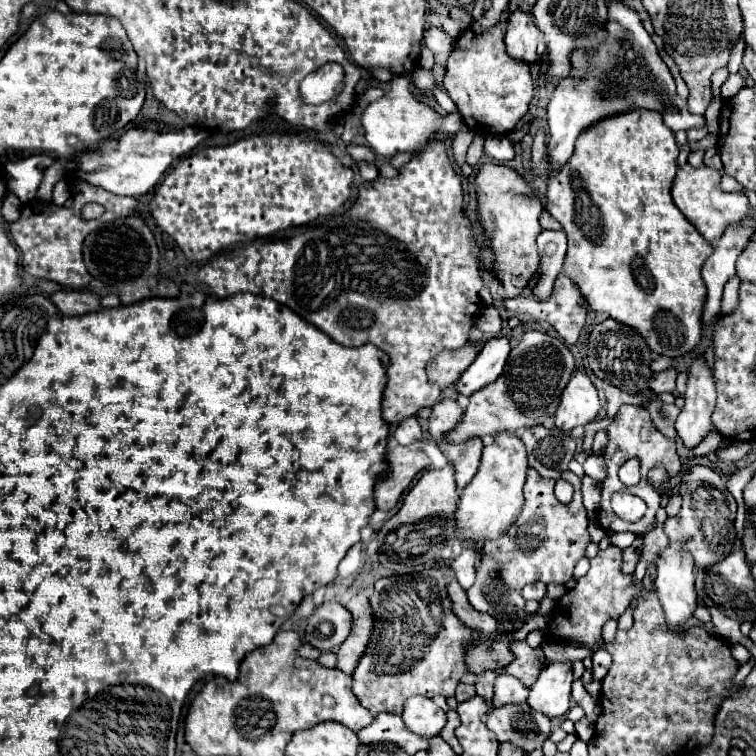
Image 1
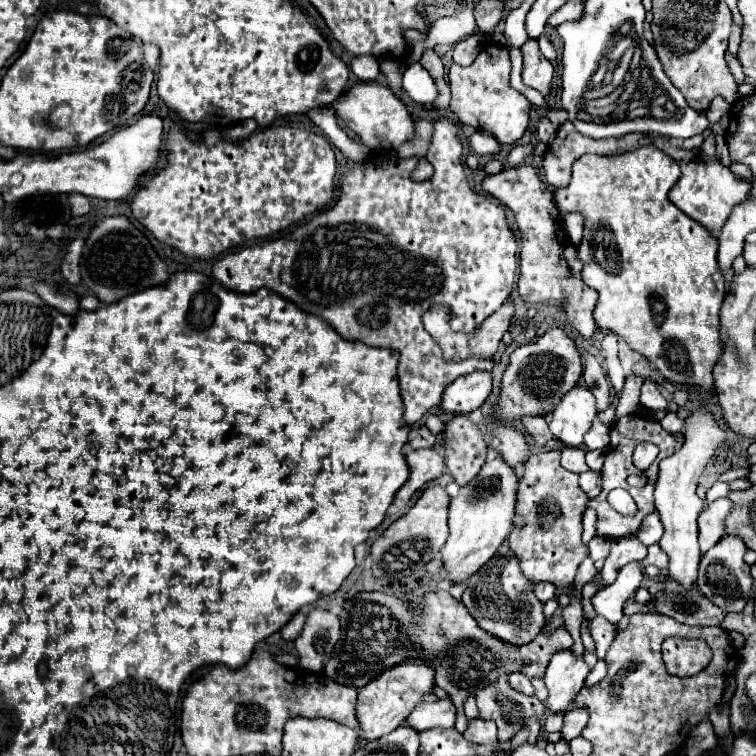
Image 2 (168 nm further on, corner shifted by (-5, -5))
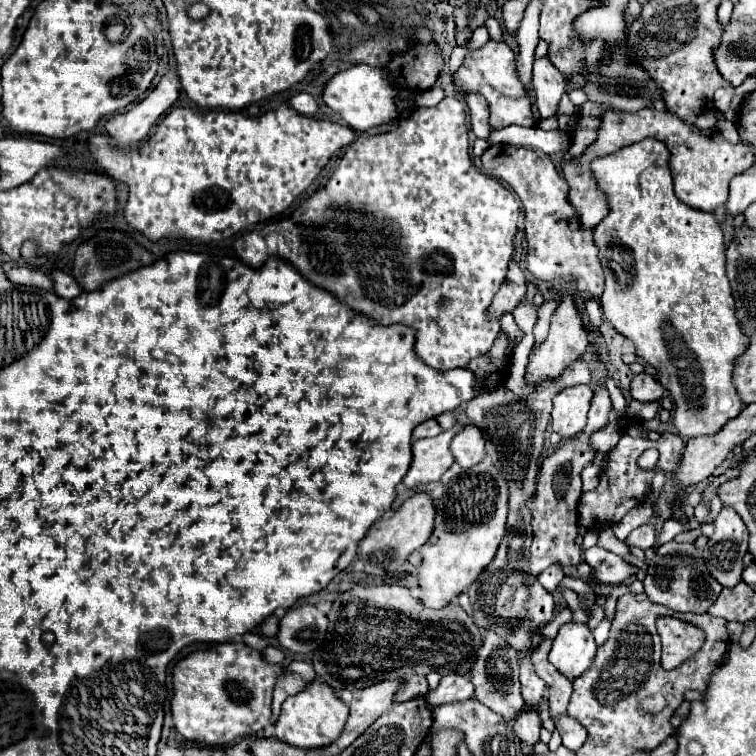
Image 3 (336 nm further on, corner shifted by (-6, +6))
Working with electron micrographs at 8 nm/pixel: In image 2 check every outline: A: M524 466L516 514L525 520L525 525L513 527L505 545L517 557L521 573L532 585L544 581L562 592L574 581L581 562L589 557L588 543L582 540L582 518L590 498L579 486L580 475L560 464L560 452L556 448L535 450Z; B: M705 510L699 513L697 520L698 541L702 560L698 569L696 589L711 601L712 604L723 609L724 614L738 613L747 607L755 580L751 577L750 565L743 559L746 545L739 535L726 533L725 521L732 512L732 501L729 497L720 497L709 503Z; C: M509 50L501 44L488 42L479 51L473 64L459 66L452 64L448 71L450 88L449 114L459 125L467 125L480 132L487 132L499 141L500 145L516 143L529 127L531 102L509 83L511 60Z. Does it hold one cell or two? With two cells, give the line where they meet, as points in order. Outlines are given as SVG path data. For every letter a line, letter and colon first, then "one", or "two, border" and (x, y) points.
A: one
B: two, border (726, 533), (715, 545), (702, 553)
C: one

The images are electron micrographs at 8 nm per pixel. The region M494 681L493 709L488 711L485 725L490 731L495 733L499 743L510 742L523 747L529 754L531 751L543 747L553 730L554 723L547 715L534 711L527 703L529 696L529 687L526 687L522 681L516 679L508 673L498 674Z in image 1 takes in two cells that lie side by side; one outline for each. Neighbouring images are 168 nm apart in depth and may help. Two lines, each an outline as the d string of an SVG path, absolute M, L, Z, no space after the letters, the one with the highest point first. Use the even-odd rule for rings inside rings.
M508 673L498 674L494 681L493 708L503 704L527 701L529 687Z
M527 701L503 704L488 711L485 725L495 733L499 743L510 742L529 754L543 747L554 723L547 715L534 711Z

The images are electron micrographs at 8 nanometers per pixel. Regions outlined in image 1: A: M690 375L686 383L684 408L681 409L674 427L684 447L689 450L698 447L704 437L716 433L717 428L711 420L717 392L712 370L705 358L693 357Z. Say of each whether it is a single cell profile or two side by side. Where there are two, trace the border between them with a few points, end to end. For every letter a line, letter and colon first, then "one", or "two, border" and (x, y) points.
A: one

